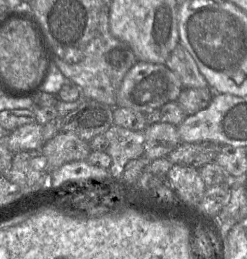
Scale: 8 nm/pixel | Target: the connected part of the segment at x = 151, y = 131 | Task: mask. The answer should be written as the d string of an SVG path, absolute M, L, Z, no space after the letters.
M167 122L147 125L144 134L143 156L150 161L165 157L181 143L177 126Z

